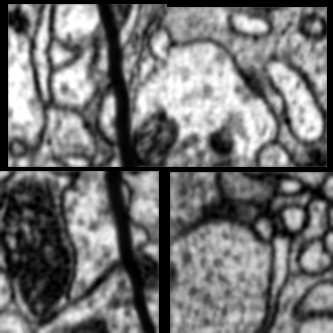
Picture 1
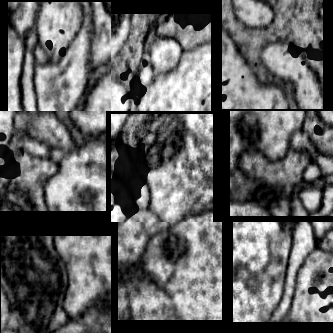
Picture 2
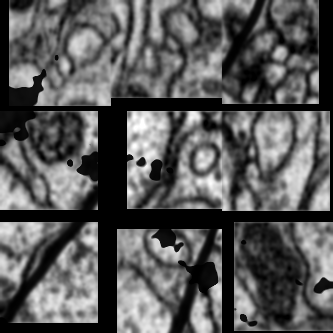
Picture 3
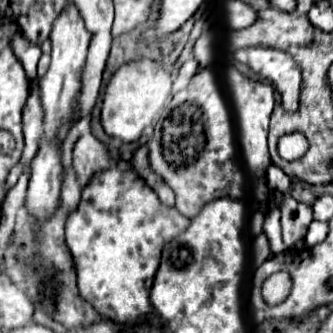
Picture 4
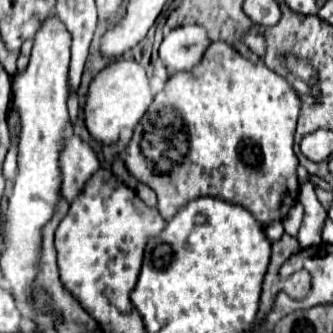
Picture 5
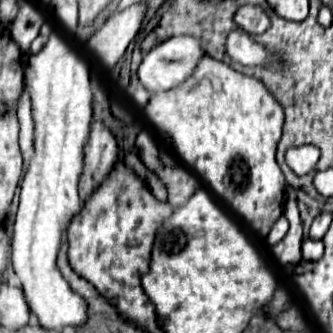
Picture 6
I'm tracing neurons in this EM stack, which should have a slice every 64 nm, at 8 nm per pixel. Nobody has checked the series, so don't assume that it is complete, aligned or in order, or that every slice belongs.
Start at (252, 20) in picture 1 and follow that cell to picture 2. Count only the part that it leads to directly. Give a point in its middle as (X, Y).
(250, 12)

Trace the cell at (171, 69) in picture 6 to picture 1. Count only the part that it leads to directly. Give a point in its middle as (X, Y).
(166, 44)

